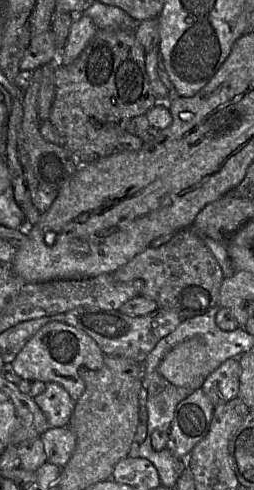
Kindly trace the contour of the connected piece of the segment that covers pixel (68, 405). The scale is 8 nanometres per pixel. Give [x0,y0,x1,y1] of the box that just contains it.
[33,382,76,428]

